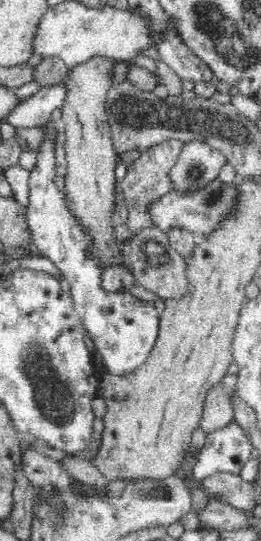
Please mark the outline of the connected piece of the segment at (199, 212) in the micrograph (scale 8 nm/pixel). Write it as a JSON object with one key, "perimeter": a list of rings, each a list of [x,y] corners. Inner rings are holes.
{"perimeter":[[[220,176],[213,182],[203,186],[196,192],[175,192],[173,190],[162,194],[159,198],[146,204],[146,211],[149,213],[151,223],[163,232],[169,232],[174,227],[189,230],[195,234],[207,234],[217,228],[219,220],[229,214],[230,206],[234,203],[236,181],[224,181]]]}

